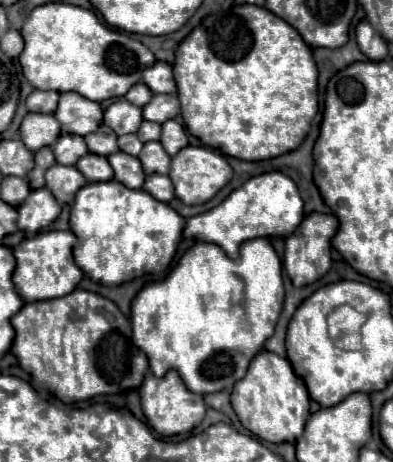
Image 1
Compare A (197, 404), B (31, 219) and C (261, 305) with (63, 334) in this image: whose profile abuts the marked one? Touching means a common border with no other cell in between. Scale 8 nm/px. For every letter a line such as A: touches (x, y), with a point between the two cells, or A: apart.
A: touches (142, 380)
B: apart
C: touches (138, 346)

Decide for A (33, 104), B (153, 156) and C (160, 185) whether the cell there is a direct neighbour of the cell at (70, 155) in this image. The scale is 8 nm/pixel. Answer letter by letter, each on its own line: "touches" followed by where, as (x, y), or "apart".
A: apart
B: apart
C: apart

